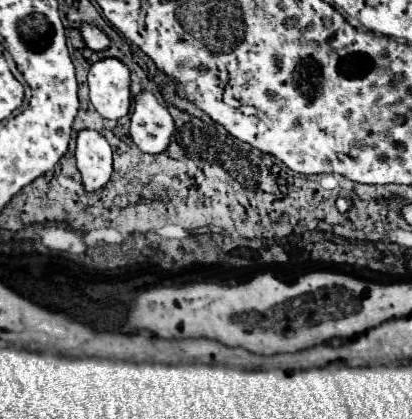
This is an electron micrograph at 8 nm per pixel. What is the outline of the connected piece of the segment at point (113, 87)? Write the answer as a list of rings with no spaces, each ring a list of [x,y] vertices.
[[[102,59],[88,73],[90,101],[106,119],[120,119],[130,109],[130,71],[116,59]]]

